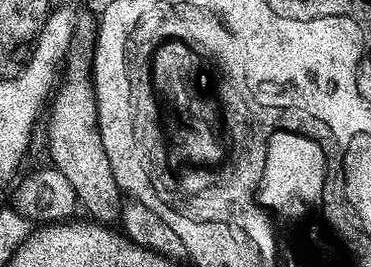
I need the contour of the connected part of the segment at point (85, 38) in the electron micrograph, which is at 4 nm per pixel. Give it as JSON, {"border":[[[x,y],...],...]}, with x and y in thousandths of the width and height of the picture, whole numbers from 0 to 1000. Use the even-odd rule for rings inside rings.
{"border":[[[218,86],[199,139],[199,176],[178,213],[183,288],[159,303],[135,375],[140,423],[129,434],[129,584],[137,625],[164,640],[199,704],[213,775],[245,820],[294,846],[323,820],[329,715],[296,637],[296,592],[286,592],[286,547],[275,547],[275,502],[264,472],[259,330],[243,296],[243,199],[253,180],[253,105]]]}

